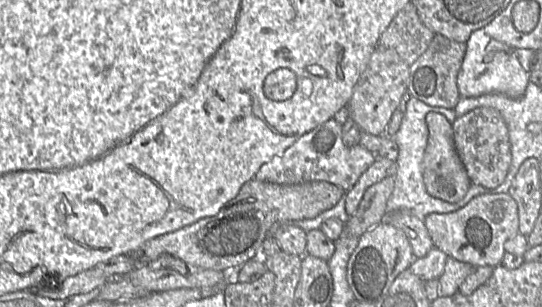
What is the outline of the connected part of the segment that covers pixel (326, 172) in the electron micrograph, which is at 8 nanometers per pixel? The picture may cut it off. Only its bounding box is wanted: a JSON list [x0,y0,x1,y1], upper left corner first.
[254,118,376,192]

